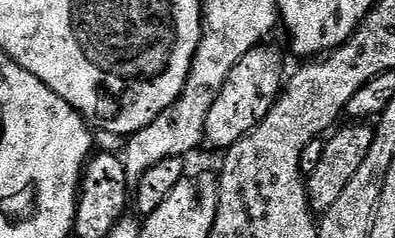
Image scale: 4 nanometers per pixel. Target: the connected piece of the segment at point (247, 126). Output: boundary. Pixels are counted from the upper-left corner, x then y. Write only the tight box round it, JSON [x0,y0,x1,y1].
[204,47,286,151]

